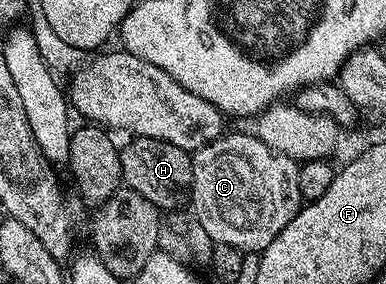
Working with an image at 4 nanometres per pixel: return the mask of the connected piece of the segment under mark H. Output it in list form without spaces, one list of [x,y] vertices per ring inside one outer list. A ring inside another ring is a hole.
[[[138,136],[130,139],[126,148],[120,149],[121,153],[121,179],[124,187],[135,190],[147,198],[158,210],[177,210],[182,207],[181,203],[190,199],[193,190],[193,158],[190,153],[184,152],[179,146],[171,146],[171,142],[163,142],[155,138]]]

